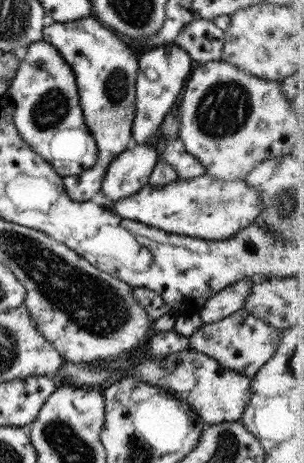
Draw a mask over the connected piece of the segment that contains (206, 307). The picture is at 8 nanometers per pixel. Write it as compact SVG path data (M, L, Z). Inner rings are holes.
M258 276L245 278L212 294L210 298L205 300L198 312L201 322L204 324L216 322L238 310L243 306L250 287L259 280L261 279Z

